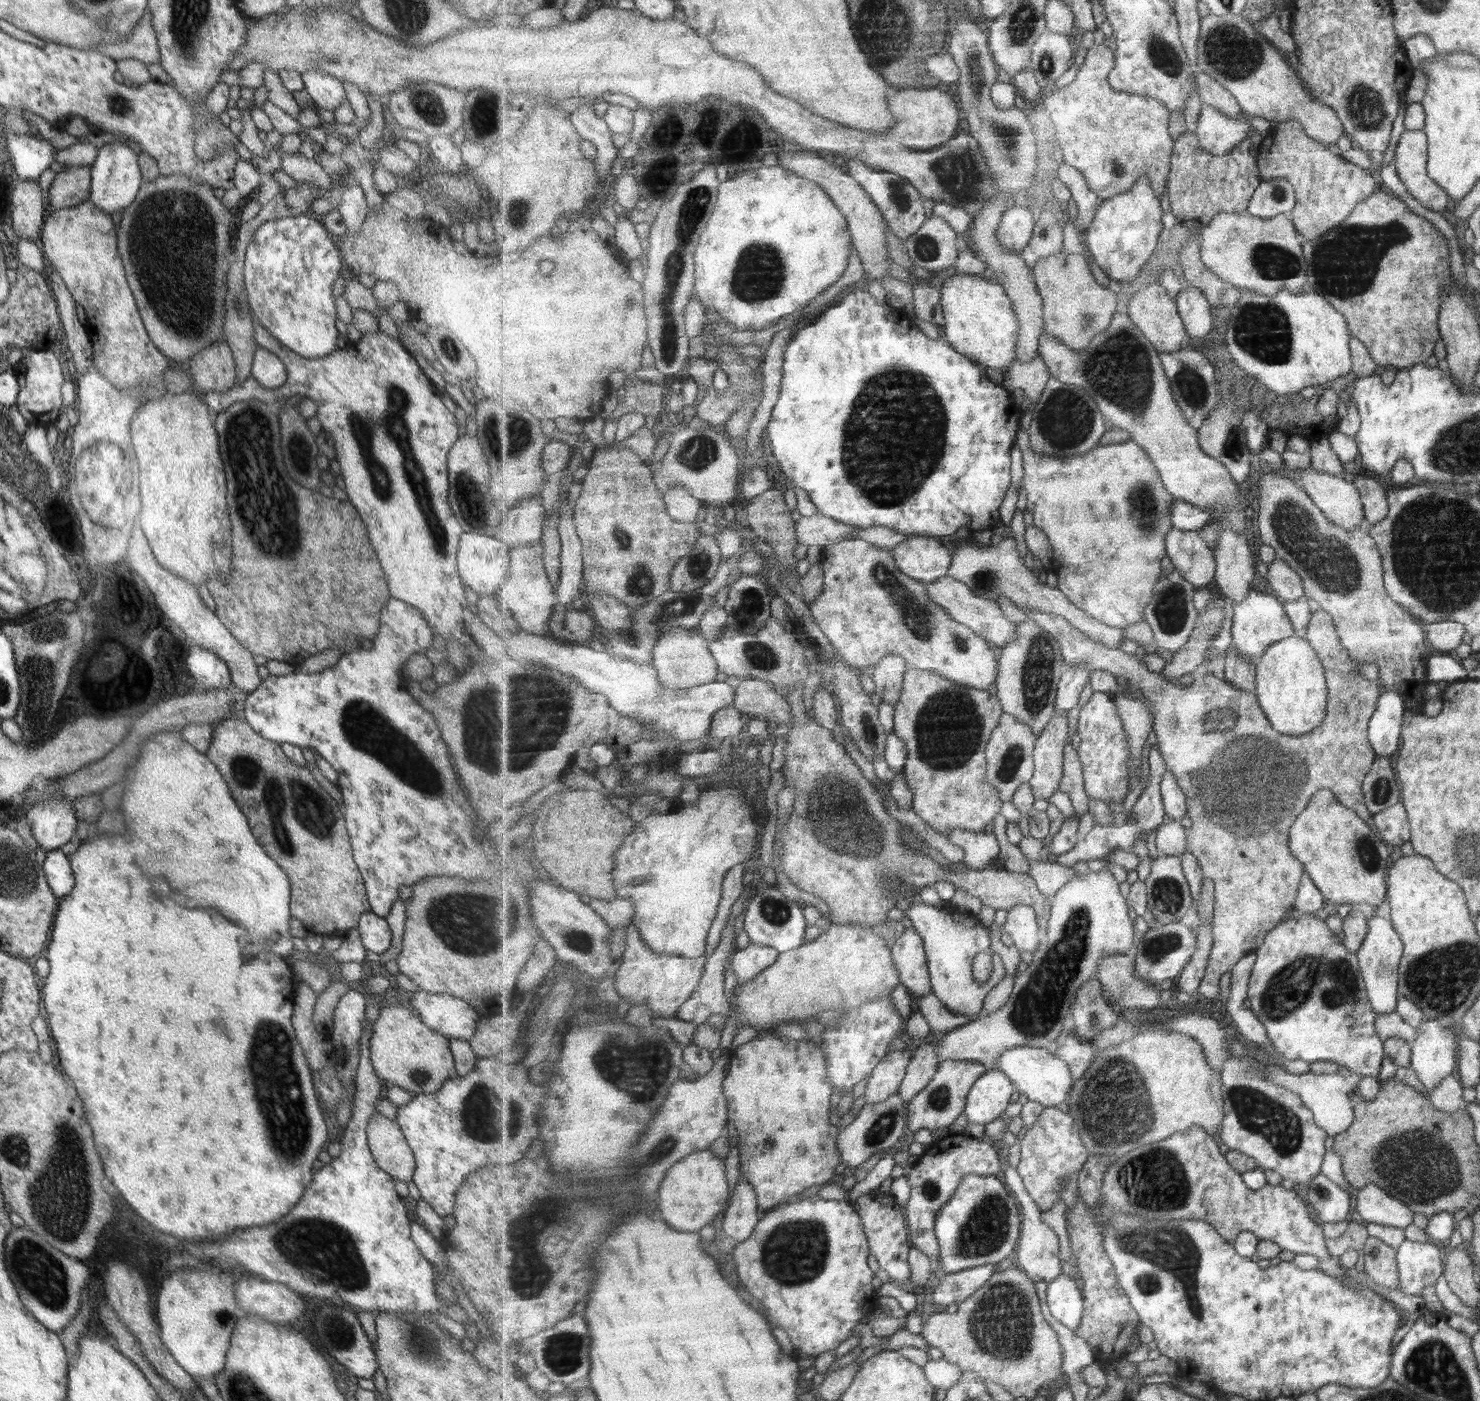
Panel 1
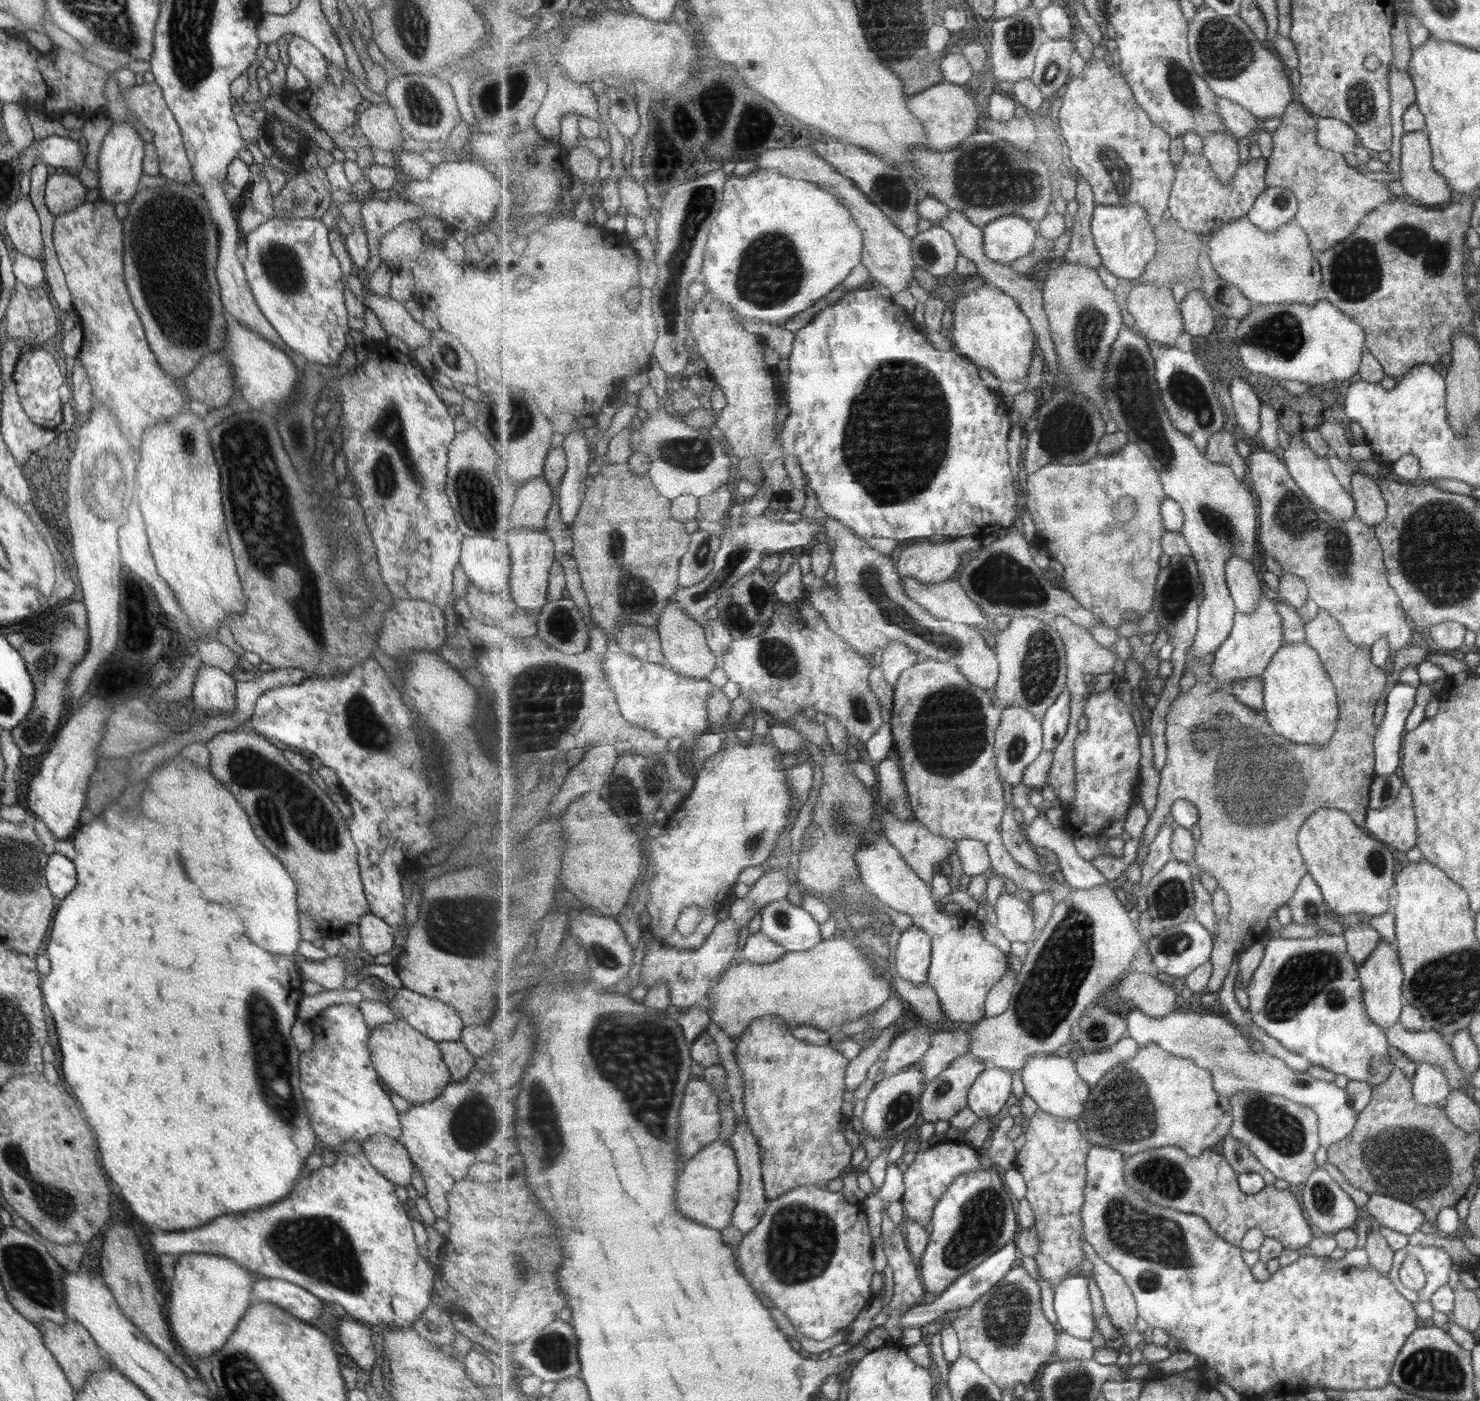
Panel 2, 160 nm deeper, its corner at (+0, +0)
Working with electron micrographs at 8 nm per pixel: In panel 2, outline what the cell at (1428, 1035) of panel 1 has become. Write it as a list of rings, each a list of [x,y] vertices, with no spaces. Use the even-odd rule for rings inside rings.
[[[1417,1063],[1411,1079],[1413,1100],[1417,1104],[1439,1103],[1447,1096],[1449,1085],[1443,1075],[1443,1068],[1427,1063]]]

